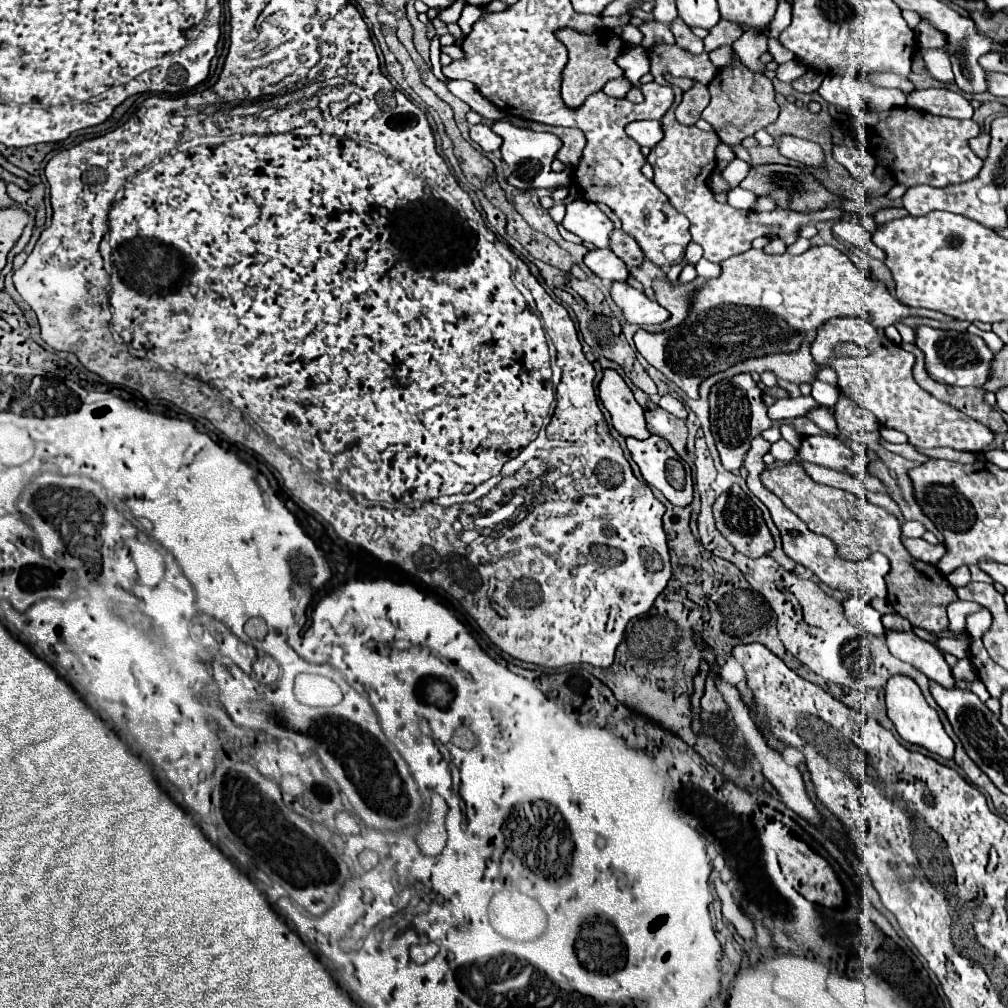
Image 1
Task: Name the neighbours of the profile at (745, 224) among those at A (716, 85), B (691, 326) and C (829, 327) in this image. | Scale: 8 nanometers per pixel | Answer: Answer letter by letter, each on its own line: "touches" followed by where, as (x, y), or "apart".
A: touches (717, 135)
B: touches (735, 254)
C: apart

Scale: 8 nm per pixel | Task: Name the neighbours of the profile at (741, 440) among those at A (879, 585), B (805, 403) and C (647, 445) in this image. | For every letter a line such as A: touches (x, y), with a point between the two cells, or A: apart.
A: touches (747, 451)
B: touches (770, 417)
C: apart

